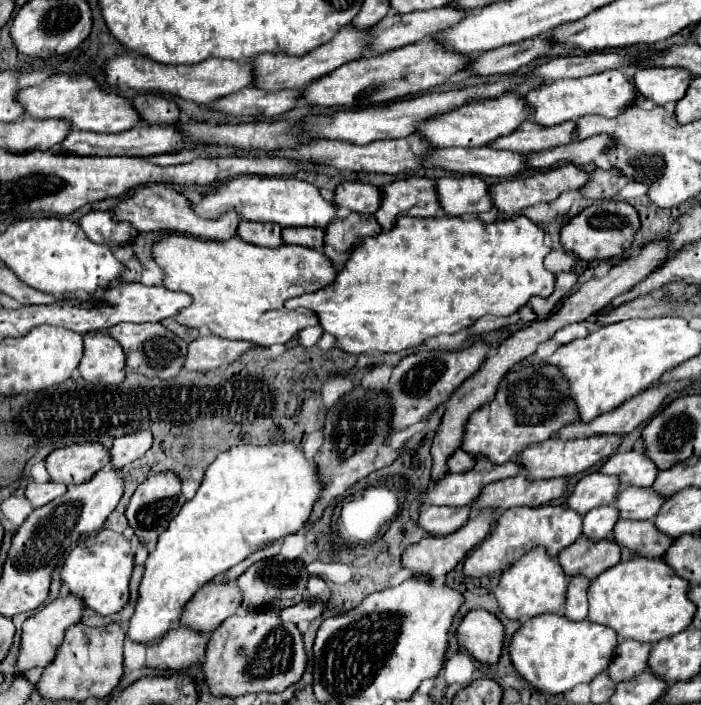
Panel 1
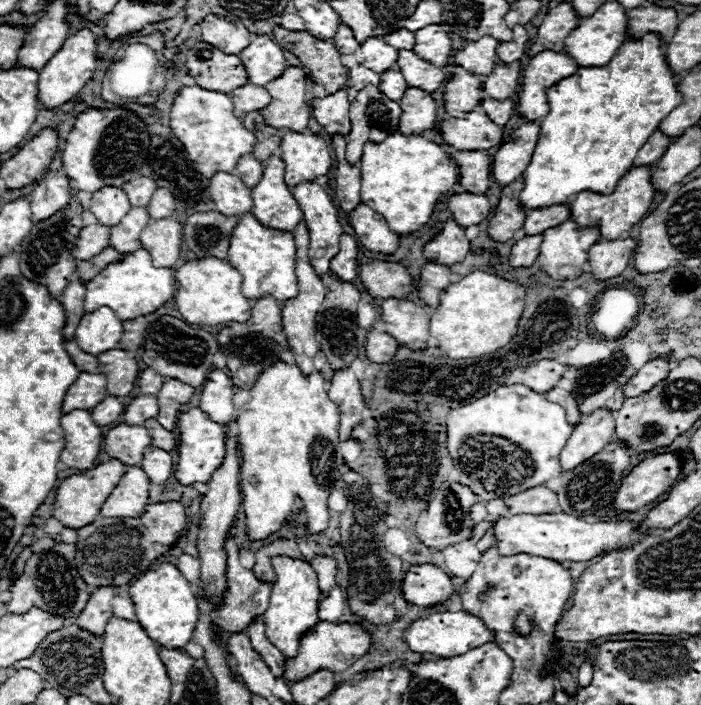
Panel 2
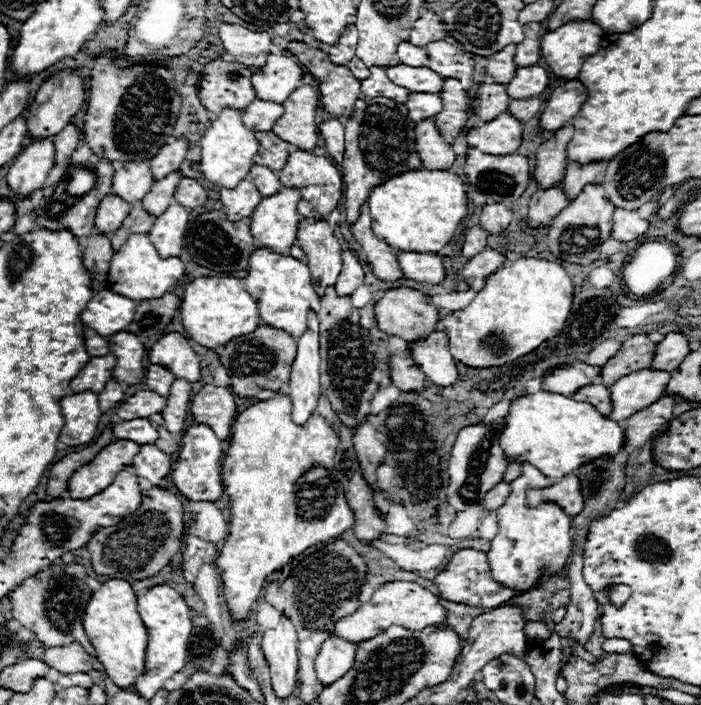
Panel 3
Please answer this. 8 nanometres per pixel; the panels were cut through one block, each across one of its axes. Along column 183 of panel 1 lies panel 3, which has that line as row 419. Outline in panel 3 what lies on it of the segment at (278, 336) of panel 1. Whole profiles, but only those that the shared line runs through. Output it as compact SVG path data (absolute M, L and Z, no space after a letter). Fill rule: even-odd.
M276 394L266 402L250 406L234 420L232 444L222 462L224 488L230 496L230 534L216 560L232 622L248 618L252 604L260 598L264 582L272 572L282 570L290 560L310 546L334 540L354 526L354 512L346 502L334 470L336 448L338 436L332 432L332 428L328 428L328 422L320 414L312 414L304 426L296 426L292 422L292 404L288 396ZM310 470L312 478L306 476Z

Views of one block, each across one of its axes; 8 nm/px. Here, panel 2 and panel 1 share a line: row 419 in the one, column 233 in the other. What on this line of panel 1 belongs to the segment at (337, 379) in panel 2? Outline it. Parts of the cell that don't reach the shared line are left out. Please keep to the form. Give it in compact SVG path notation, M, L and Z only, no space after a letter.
M206 334L190 342L184 368L204 372L218 366L228 366L240 360L250 348L254 348L254 344L244 340L226 340L214 334Z

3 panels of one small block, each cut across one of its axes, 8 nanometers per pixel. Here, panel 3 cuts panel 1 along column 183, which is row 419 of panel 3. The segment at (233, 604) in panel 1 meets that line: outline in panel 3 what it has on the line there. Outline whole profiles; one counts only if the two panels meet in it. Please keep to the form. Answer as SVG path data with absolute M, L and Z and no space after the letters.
M644 368L640 372L622 376L618 382L610 386L614 400L614 414L608 418L622 422L634 412L654 404L656 398L664 396L668 380L670 380L670 372L654 370L654 368Z

